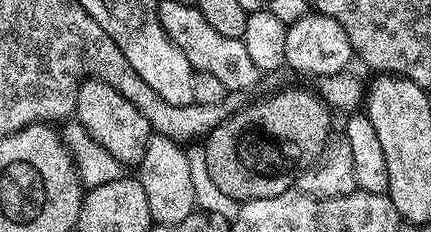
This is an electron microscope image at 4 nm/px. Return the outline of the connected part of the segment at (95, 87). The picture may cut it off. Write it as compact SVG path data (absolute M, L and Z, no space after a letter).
M83 78L74 115L76 122L123 165L138 165L141 162L152 134L148 117L144 117L144 113L140 113L140 109L136 109L136 105L132 105L132 101L124 97L124 93L106 83L105 79Z

